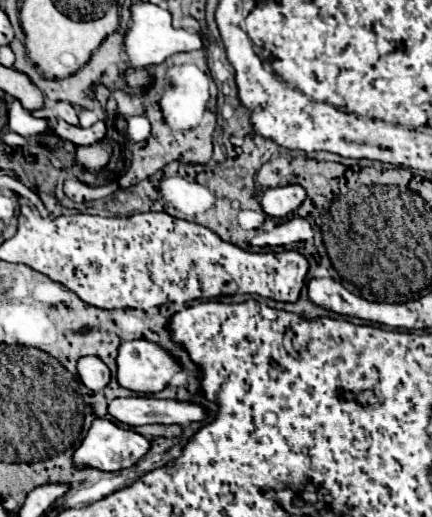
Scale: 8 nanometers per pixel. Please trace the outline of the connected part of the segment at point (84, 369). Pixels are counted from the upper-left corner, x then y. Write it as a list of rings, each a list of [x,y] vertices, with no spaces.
[[[96,355],[82,357],[78,361],[78,375],[80,375],[82,383],[92,391],[102,391],[110,383],[108,365],[102,359],[98,359]]]

